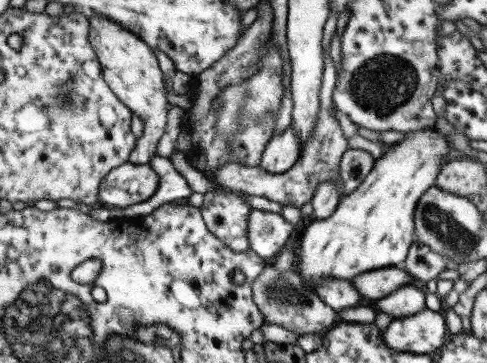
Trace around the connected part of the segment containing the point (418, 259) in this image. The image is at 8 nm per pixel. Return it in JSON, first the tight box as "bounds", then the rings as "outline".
{"bounds":[402,240,447,286],"outline":[[[415,240],[409,246],[402,267],[413,278],[432,286],[439,273],[445,271],[446,263],[447,260],[437,256],[435,251]]]}

